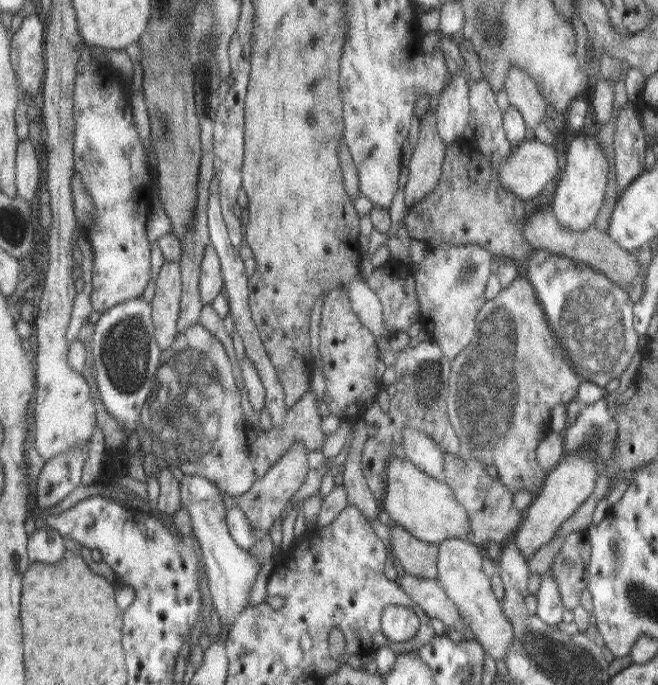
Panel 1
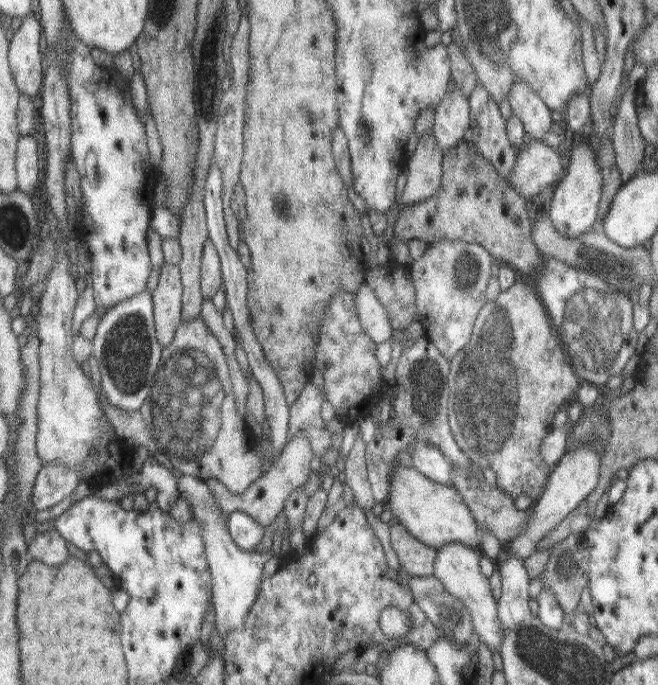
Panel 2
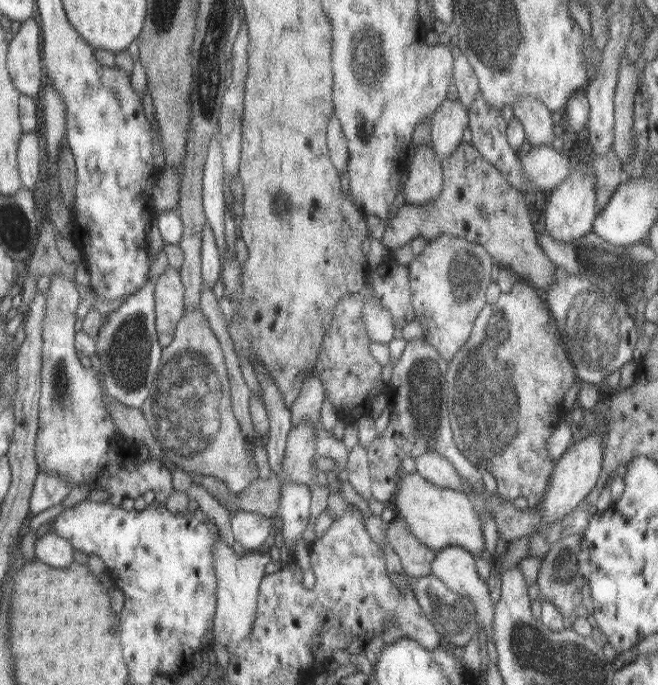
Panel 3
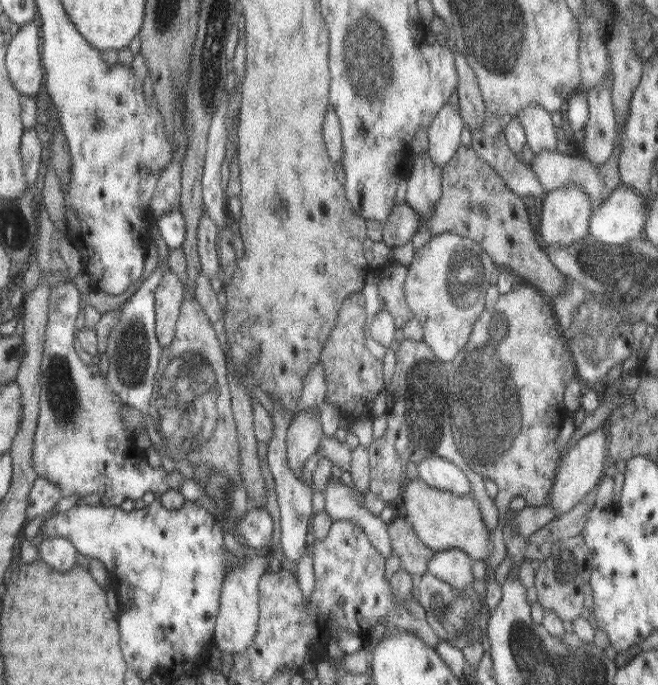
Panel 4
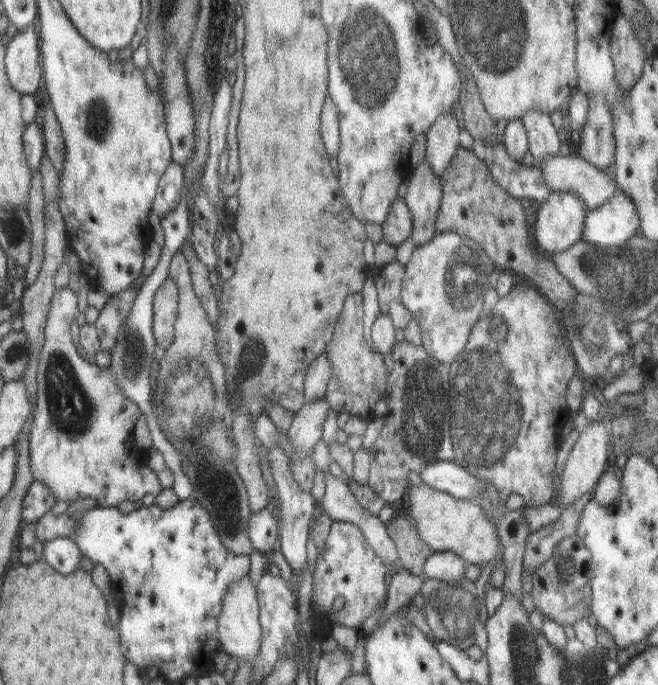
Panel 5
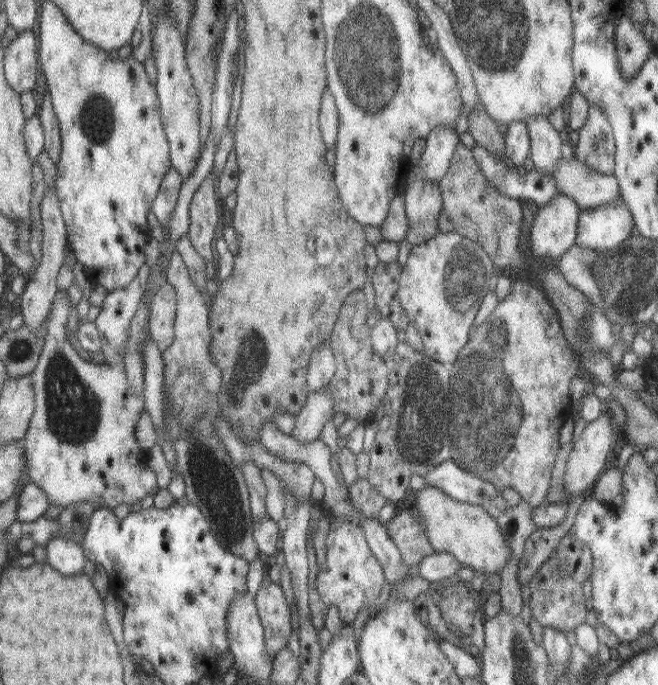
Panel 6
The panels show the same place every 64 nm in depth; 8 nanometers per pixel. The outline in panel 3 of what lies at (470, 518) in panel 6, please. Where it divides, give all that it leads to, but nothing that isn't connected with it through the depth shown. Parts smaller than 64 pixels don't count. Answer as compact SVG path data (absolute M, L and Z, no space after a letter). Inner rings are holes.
M399 470L397 474L397 492L391 498L393 510L401 516L405 524L409 524L409 532L421 540L421 544L443 550L449 546L465 548L465 552L473 552L477 558L485 556L485 538L481 532L481 516L475 510L469 496L461 490L441 488L427 478L423 478L419 472L409 474L405 470Z

